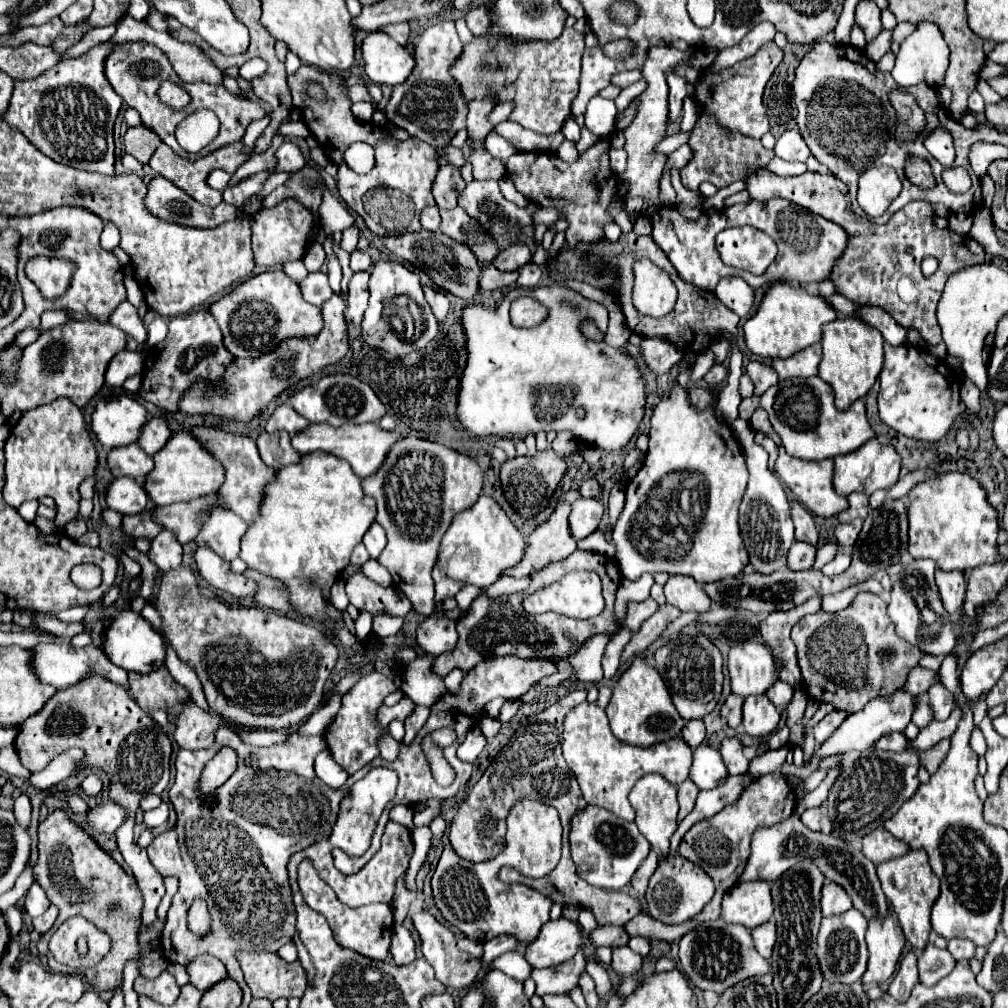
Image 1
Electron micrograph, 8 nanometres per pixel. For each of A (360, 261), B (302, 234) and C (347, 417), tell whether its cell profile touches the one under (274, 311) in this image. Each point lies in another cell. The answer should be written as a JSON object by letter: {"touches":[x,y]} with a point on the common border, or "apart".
{"A":"apart","B":{"touches":[273,266]},"C":"apart"}

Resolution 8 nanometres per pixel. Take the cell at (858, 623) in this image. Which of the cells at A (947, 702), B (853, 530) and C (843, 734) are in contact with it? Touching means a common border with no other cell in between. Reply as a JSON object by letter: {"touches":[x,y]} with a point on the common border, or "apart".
{"A":"apart","B":"apart","C":{"touches":[872,699]}}

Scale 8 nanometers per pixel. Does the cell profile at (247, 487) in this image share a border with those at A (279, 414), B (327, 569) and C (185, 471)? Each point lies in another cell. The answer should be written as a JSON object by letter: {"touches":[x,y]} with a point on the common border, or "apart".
{"A":"apart","B":{"touches":[263,498]},"C":{"touches":[213,455]}}

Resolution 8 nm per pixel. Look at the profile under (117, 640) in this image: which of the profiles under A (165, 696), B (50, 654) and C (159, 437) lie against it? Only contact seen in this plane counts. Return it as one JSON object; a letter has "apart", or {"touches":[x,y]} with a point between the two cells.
{"A":{"touches":[146,673]},"B":{"touches":[113,663]},"C":"apart"}

